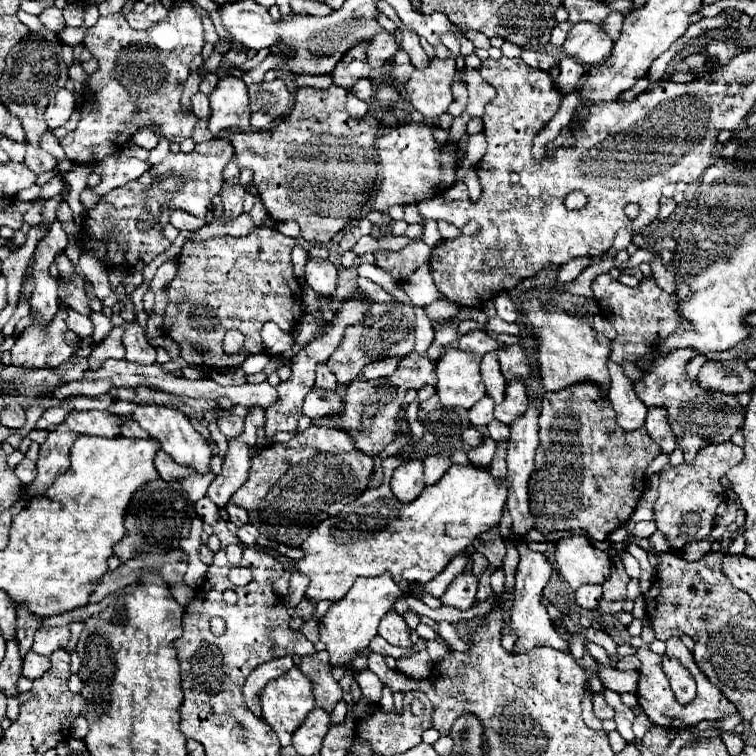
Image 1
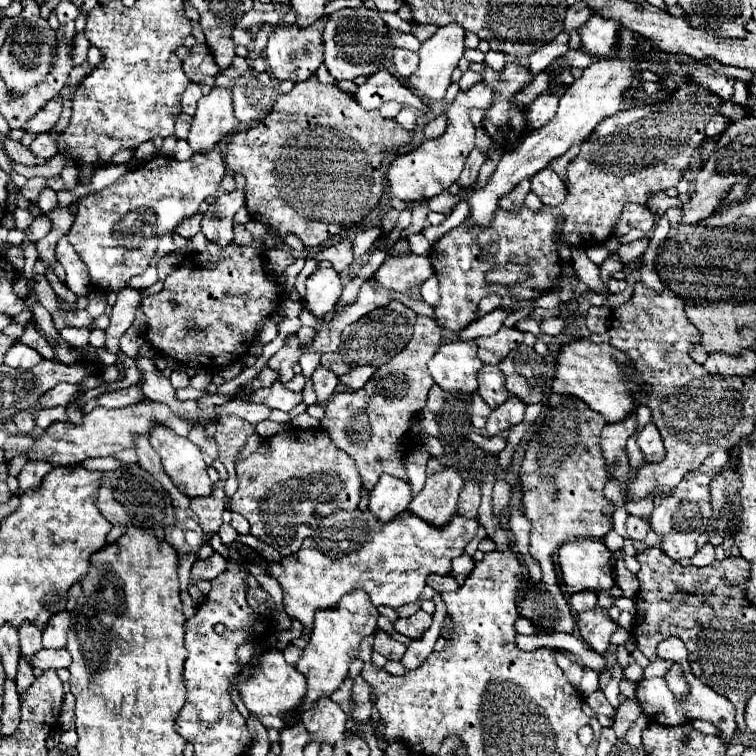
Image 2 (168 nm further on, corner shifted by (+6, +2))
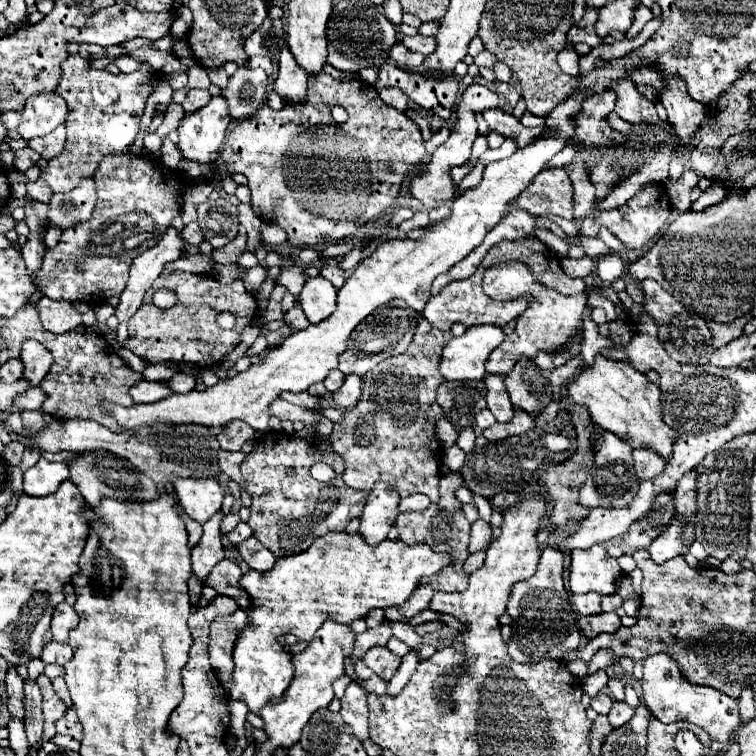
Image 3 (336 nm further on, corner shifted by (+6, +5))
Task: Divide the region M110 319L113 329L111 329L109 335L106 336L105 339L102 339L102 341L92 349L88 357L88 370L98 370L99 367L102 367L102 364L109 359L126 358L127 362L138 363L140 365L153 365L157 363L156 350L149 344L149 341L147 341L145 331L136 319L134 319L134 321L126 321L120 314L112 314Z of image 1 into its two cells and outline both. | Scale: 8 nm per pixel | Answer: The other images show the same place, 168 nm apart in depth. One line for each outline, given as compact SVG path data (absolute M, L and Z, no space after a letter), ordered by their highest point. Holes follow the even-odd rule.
M112 314L111 323L113 327L123 327L123 348L127 362L140 365L156 364L156 350L149 344L145 331L136 319L126 321L120 314Z
M113 327L108 336L98 343L88 357L88 370L96 371L109 359L125 359L123 327Z

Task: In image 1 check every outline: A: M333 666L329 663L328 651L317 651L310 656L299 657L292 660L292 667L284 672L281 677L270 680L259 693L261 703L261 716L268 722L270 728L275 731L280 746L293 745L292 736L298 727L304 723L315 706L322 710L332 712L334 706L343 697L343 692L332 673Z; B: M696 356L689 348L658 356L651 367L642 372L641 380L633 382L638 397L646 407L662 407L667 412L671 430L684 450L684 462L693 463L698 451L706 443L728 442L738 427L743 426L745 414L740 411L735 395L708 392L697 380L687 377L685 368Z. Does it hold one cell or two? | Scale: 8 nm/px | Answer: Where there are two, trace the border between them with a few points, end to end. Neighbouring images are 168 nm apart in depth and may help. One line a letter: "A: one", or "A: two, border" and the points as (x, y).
A: two, border (292, 666), (295, 663), (297, 668), (311, 683), (311, 693), (315, 705)
B: one

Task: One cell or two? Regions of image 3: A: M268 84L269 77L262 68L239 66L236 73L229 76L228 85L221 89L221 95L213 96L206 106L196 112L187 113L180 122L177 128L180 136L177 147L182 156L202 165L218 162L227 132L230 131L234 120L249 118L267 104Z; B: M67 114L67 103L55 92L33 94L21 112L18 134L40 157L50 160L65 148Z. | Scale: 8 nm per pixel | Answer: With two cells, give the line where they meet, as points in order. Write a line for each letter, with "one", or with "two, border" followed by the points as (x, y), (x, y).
A: two, border (220, 95), (226, 100), (229, 116), (233, 120)
B: two, border (63, 125), (57, 125), (51, 131), (27, 141)

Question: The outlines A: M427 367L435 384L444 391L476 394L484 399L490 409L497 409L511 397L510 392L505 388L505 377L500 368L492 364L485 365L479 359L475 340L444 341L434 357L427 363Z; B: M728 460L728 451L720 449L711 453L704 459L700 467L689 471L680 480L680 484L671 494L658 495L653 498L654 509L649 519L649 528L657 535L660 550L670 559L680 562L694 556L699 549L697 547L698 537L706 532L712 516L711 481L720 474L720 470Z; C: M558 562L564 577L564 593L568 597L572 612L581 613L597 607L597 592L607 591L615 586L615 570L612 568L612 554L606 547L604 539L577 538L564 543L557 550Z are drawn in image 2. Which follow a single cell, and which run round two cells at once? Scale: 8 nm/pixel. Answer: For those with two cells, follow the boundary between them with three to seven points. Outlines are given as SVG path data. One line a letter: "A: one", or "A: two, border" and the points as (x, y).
A: two, border (484, 365), (477, 373), (476, 393)
B: one
C: two, border (596, 592), (583, 590), (567, 595)

